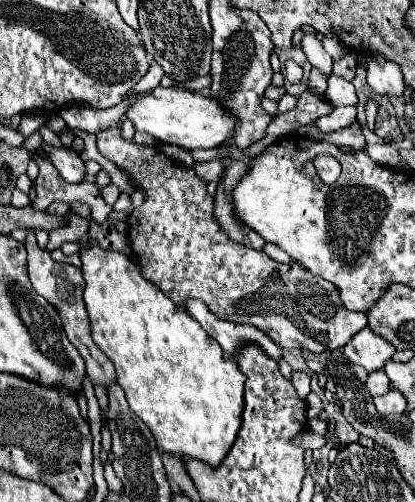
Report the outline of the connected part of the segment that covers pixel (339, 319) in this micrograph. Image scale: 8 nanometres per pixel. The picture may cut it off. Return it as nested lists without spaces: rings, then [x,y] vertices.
[[[120,124],[96,132],[98,150],[104,158],[112,160],[136,182],[144,194],[144,204],[128,216],[128,238],[134,254],[140,260],[140,272],[146,280],[156,284],[178,308],[186,306],[186,300],[202,300],[208,310],[220,320],[250,324],[272,338],[280,348],[286,350],[308,350],[322,354],[326,350],[342,348],[356,332],[368,326],[364,312],[348,310],[338,296],[338,288],[318,274],[308,272],[298,262],[282,264],[272,260],[266,252],[254,250],[248,244],[238,244],[228,238],[214,216],[214,198],[206,192],[206,180],[198,178],[192,168],[176,164],[156,146],[140,146],[134,140],[124,140]]]

